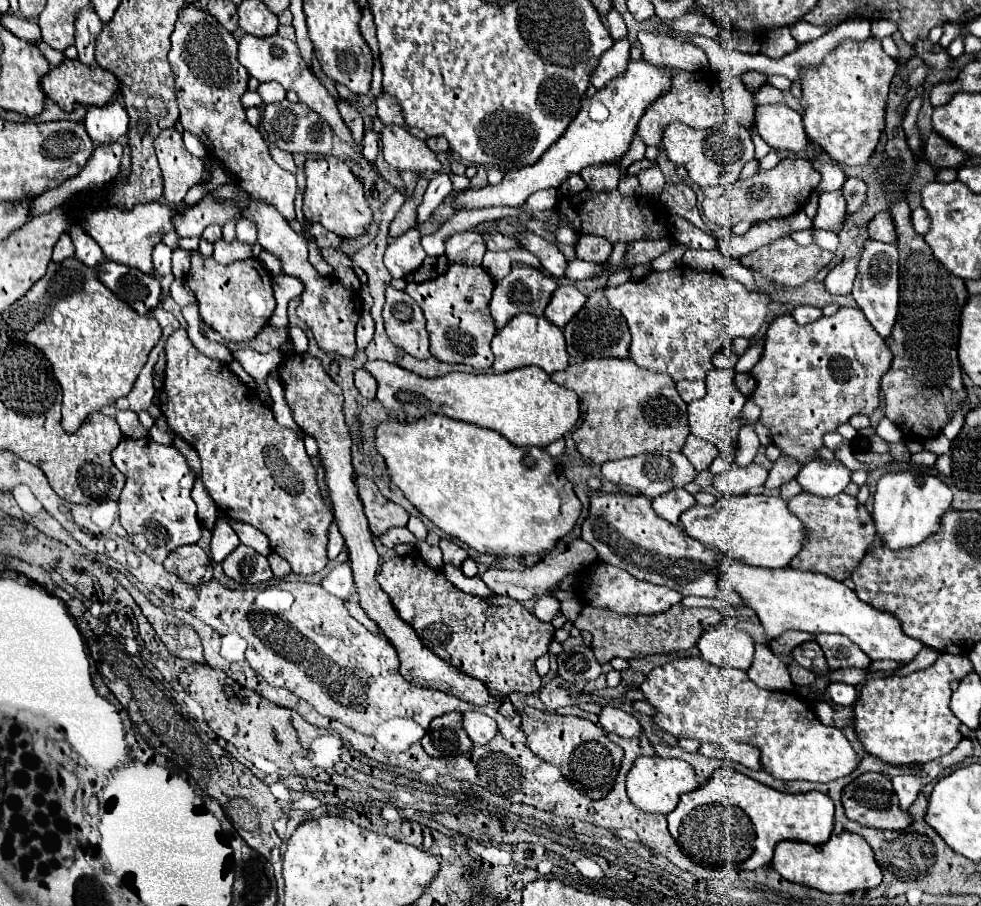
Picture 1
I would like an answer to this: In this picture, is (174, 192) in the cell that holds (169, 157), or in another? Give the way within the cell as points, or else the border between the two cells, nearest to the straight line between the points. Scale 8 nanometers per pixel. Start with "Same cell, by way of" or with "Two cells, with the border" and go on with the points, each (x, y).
Same cell, by way of (173, 175)

